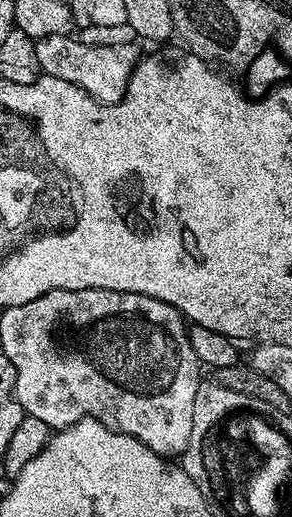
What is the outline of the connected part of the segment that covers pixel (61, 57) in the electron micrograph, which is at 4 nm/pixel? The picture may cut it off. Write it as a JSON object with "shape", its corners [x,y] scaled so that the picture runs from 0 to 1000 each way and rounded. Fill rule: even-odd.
{"shape":[[[229,66],[219,70],[158,70],[147,77],[120,83],[116,95],[140,145],[219,151],[219,159],[247,159],[264,170],[284,170],[312,182],[349,182],[336,178],[418,182],[428,180],[432,166],[445,159],[445,145],[459,141],[459,130],[469,128],[479,114],[473,91],[469,83],[414,85],[411,89],[288,89],[288,81],[274,81],[250,68]]]}

